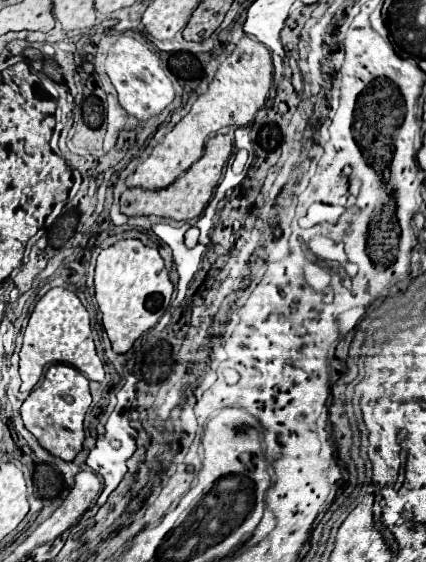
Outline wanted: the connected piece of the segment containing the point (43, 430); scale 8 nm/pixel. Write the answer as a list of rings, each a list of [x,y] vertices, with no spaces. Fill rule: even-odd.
[[[57,363],[45,371],[41,383],[31,391],[31,395],[21,405],[21,419],[25,429],[29,429],[35,435],[43,449],[47,449],[51,455],[63,461],[73,461],[77,453],[83,449],[85,441],[83,419],[89,405],[91,405],[89,379],[77,369]]]

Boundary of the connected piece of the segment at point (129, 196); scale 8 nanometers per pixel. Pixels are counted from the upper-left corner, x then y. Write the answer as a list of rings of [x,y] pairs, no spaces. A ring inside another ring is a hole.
[[[215,135],[207,141],[203,157],[185,173],[185,177],[179,177],[173,185],[169,185],[163,191],[145,191],[145,189],[127,189],[121,195],[121,213],[129,217],[141,217],[141,215],[157,215],[173,221],[195,221],[205,211],[205,205],[209,205],[213,197],[213,189],[219,185],[223,171],[227,167],[227,161],[233,153],[233,139],[229,135]]]

